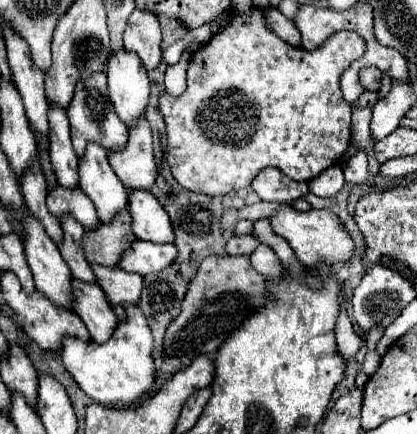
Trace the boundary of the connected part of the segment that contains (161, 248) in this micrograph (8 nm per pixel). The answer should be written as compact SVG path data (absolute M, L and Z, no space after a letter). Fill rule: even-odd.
M135 241L131 249L121 259L121 269L127 273L137 273L141 277L159 273L163 267L175 263L177 259L177 247L175 245L159 245L159 243L147 243L147 241Z

